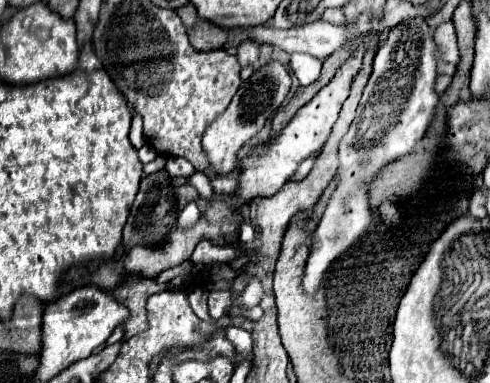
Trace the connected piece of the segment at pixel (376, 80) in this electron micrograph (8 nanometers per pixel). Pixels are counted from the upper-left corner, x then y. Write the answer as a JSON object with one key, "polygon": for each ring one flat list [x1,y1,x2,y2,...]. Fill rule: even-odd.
{"polygon":[[406,17,396,27,386,29,384,37,386,39,374,59,370,81,356,109,356,117,338,147,338,169,332,179,336,187,316,229,312,231,312,247,302,279,304,291,310,297,318,293,322,277,330,265,368,231,372,223,368,195,372,181,402,155,412,153,426,135,440,103,440,95,436,93,440,49,434,43,426,19]]}

